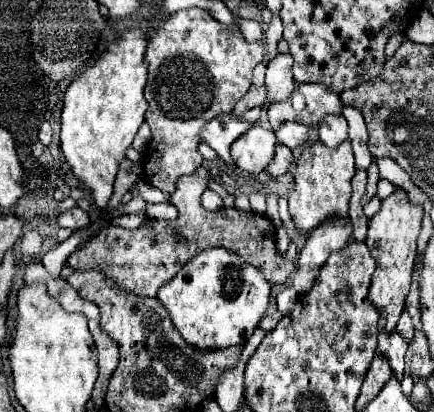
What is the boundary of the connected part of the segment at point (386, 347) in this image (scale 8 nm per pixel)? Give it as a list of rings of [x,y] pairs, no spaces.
[[[385,314],[381,316],[379,322],[379,344],[377,344],[377,354],[383,354],[389,358],[389,364],[393,368],[393,374],[397,374],[397,378],[403,378],[403,370],[405,370],[405,352],[407,352],[407,340],[399,334],[399,332],[387,332],[385,330]]]

